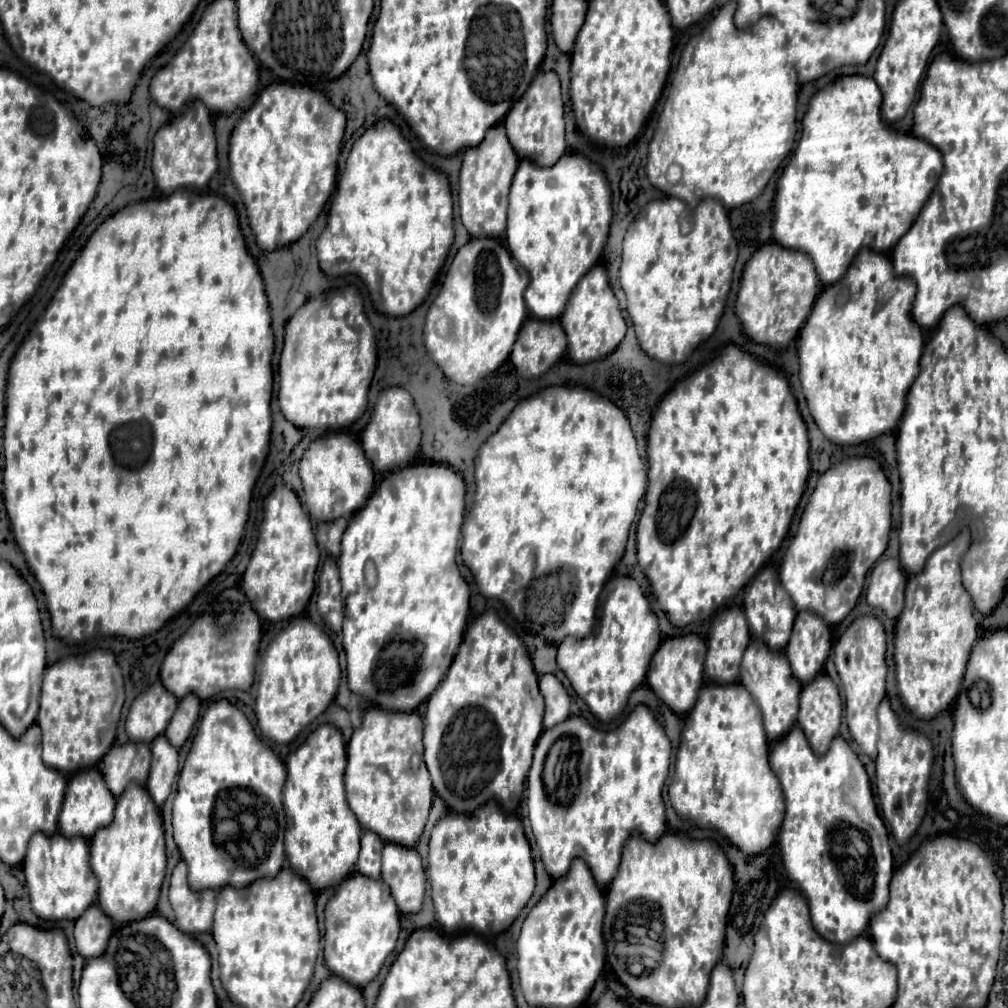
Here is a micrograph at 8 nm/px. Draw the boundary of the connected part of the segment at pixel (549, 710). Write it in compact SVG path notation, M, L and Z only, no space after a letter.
M556 675L540 677L540 693L546 701L544 729L552 729L570 717L570 697L564 685L556 679Z

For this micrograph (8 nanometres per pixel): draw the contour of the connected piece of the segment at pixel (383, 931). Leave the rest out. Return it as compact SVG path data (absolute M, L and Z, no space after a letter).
M352 875L336 889L326 905L324 961L326 967L354 987L366 987L382 969L386 957L394 951L400 933L400 913L384 881Z

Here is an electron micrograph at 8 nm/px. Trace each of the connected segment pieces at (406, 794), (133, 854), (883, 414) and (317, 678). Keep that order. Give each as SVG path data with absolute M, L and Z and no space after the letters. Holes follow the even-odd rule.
M372 707L364 713L360 729L352 733L348 743L348 765L346 765L346 799L360 825L372 833L376 833L386 843L396 843L402 847L414 847L422 837L428 811L434 799L434 789L430 781L430 773L422 761L422 719L418 713L392 713L378 707ZM414 759L420 759L418 769L414 769Z
M128 785L116 799L112 825L92 837L90 869L98 879L98 907L114 923L138 921L154 913L166 875L166 847L162 817L142 785Z
M864 249L852 263L846 277L826 287L800 331L796 342L800 359L800 383L806 395L810 415L824 433L824 437L838 445L860 445L880 435L894 433L906 407L906 395L920 371L920 355L924 349L922 329L908 321L908 301L916 289L912 281L894 277L892 263L882 253Z
M294 617L266 647L254 713L260 731L276 743L292 743L332 703L340 683L338 653L328 635L308 617Z

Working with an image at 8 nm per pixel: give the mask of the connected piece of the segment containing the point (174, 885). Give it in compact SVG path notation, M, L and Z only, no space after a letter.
M180 861L170 877L170 905L176 915L176 927L184 933L206 933L212 929L212 919L216 911L216 895L218 891L206 889L206 891L192 891L188 885L188 869L186 863Z

